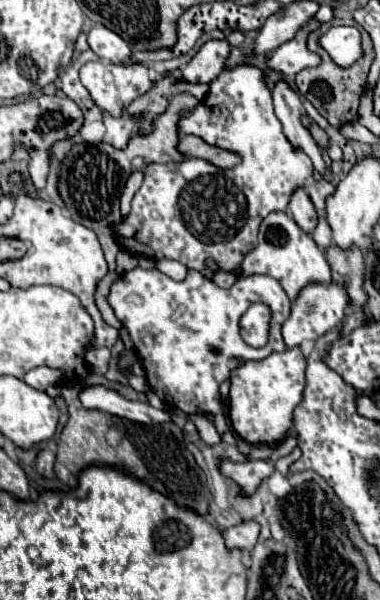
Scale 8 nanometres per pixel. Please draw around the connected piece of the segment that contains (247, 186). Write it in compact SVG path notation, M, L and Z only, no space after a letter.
M242 65L232 71L220 73L210 83L210 93L198 103L198 107L180 121L180 133L192 133L202 137L206 143L238 151L242 161L230 169L218 169L210 161L186 159L180 163L148 165L144 183L132 199L132 209L120 223L110 225L118 245L134 255L144 255L148 259L174 259L188 269L200 271L206 279L212 279L214 271L204 267L208 259L216 263L220 271L230 271L240 277L240 263L250 249L256 245L258 229L262 219L272 211L286 211L290 197L296 189L302 189L306 179L312 177L314 167L310 157L296 151L286 135L282 133L282 123L274 115L272 93L266 87L264 73L258 67Z

